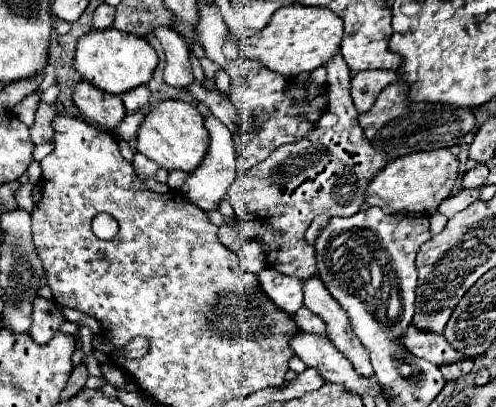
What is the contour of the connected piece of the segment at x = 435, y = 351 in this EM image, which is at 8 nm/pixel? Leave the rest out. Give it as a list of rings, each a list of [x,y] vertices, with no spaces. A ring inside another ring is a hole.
[[[410,324],[410,328],[406,330],[406,336],[402,342],[406,344],[406,348],[410,348],[410,352],[414,356],[424,358],[436,366],[466,360],[466,356],[462,352],[458,352],[456,348],[446,344],[446,338],[442,334],[420,330],[414,324]]]

